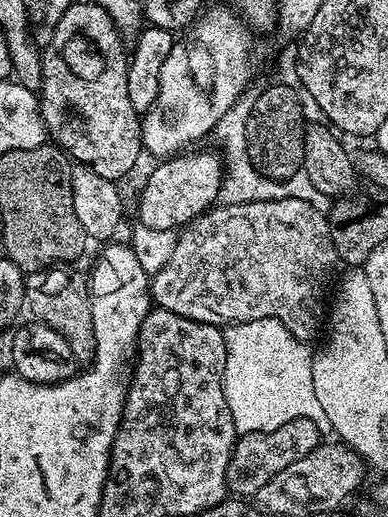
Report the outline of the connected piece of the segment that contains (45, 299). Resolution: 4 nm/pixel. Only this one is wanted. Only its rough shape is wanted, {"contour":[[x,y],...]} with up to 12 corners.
{"contour":[[86,274],[26,276],[26,310],[57,329],[79,365],[95,357]]}

